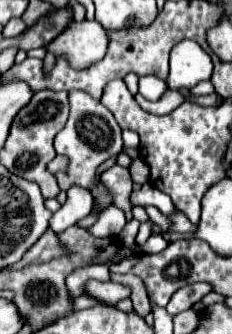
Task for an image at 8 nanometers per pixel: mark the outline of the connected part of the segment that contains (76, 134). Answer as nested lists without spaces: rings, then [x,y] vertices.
[[[69,92],[71,100],[71,116],[65,124],[65,128],[57,134],[55,138],[55,150],[57,154],[65,156],[69,160],[65,172],[57,172],[57,184],[61,190],[69,190],[71,186],[81,186],[93,194],[95,208],[103,212],[107,206],[113,204],[113,200],[107,200],[107,188],[97,176],[97,168],[109,160],[115,158],[123,150],[123,138],[121,138],[121,128],[115,120],[115,116],[99,102],[87,96],[85,92]]]

